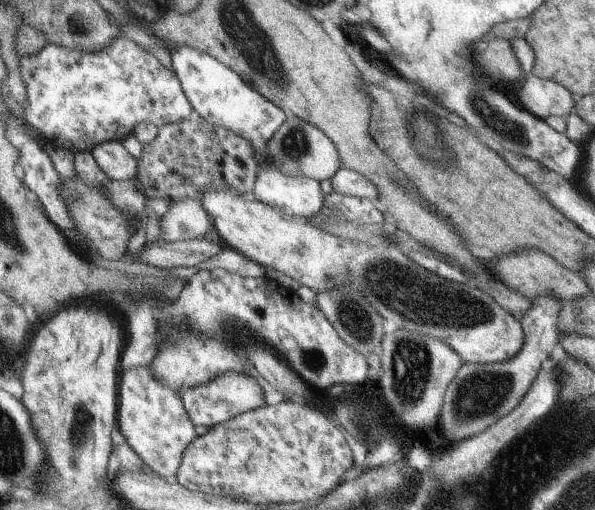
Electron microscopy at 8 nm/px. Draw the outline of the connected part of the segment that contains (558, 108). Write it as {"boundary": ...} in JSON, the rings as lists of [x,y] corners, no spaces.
{"boundary":[[[532,74],[522,78],[515,95],[522,108],[540,120],[553,115],[566,118],[574,107],[575,99],[566,88]]]}

